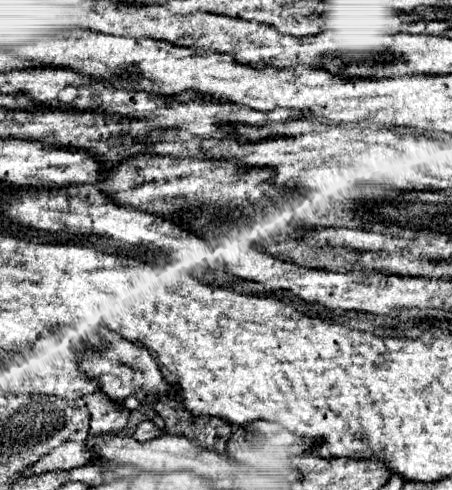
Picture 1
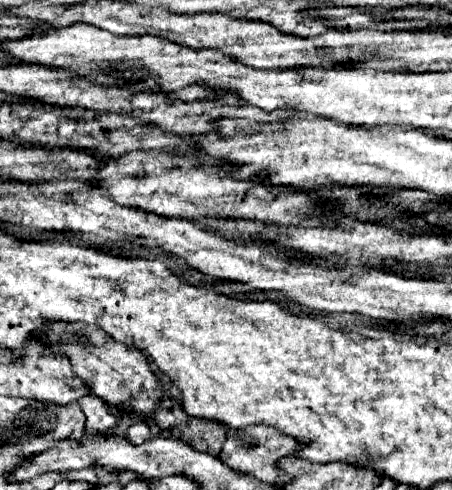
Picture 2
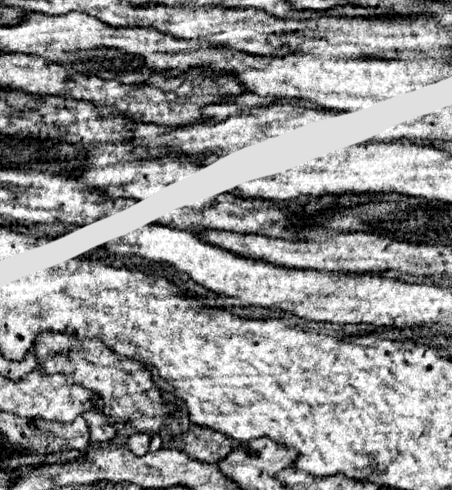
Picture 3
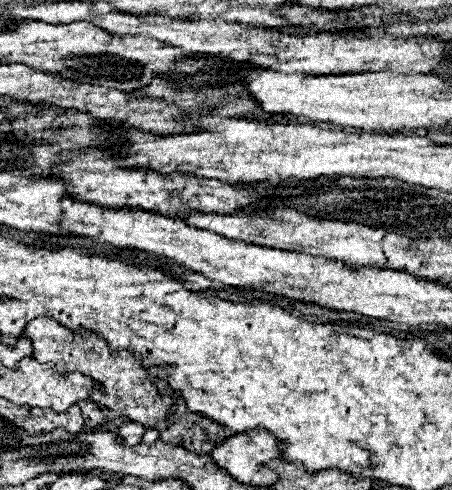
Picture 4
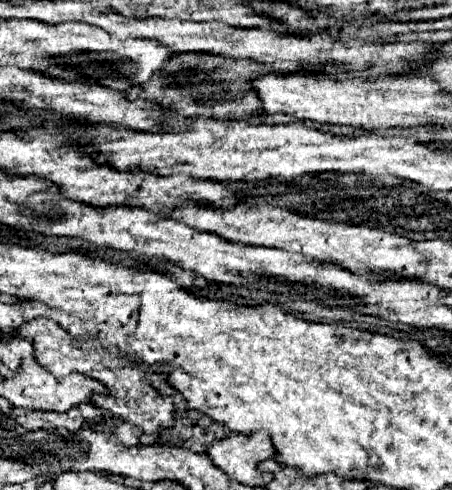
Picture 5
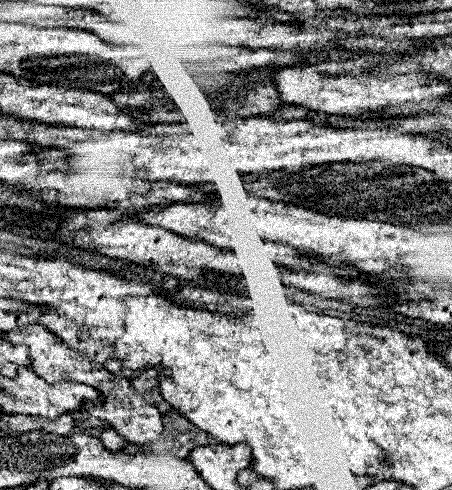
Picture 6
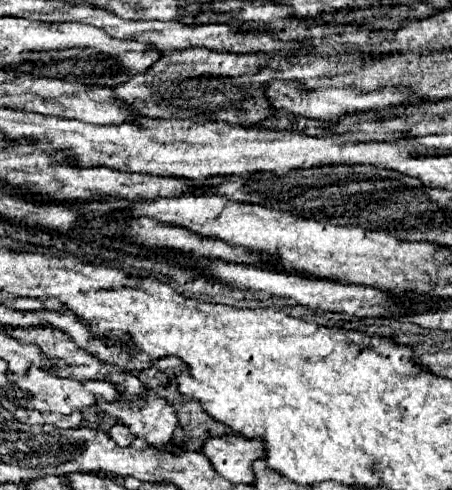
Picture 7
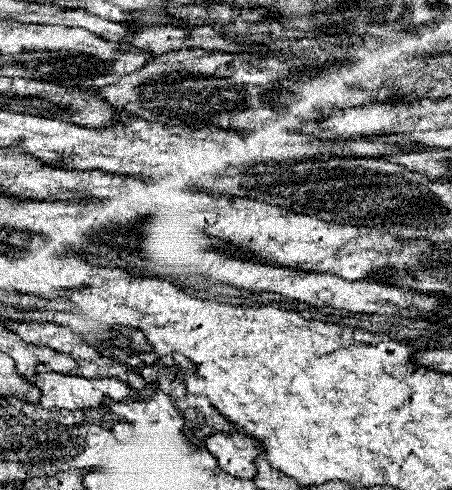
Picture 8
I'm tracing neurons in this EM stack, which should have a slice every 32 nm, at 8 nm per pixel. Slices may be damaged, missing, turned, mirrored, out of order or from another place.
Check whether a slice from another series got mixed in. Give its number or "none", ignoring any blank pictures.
none

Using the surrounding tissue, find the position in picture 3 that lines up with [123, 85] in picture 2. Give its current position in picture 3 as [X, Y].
[120, 77]

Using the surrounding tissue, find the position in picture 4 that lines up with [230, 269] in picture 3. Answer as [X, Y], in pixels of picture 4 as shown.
[224, 253]

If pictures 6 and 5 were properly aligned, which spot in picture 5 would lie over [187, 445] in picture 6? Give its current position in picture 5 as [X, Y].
[202, 437]

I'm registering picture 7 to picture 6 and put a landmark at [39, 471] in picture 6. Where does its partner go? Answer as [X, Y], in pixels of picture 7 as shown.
[49, 466]

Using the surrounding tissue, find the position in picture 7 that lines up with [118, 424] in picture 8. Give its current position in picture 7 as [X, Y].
[113, 427]

